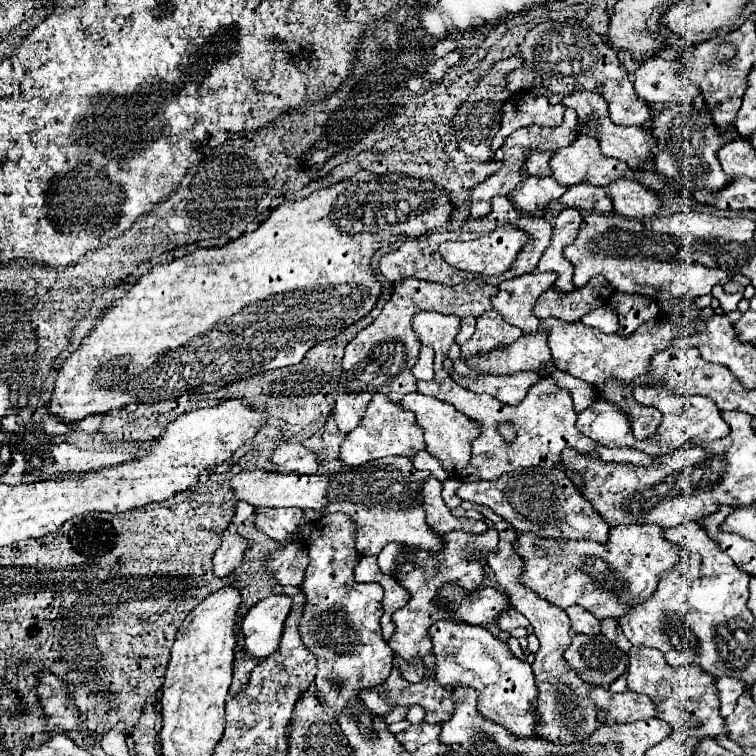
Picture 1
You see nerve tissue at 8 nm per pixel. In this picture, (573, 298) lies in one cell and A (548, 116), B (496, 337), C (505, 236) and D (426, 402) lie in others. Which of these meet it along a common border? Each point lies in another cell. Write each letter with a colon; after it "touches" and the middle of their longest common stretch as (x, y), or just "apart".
A: apart
B: apart
C: apart
D: apart

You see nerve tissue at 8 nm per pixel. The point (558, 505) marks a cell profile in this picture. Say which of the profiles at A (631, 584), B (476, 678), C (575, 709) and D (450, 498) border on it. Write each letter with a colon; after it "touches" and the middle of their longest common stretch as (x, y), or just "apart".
A: touches (567, 538)
B: apart
C: touches (493, 512)
D: touches (456, 494)

